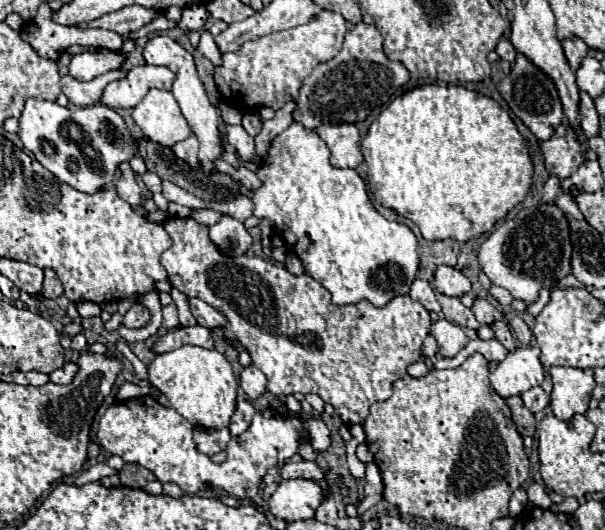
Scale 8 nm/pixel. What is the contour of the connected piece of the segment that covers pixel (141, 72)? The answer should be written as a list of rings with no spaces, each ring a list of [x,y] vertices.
[[[143,64],[129,70],[129,76],[125,80],[109,84],[109,88],[105,88],[105,96],[101,98],[101,104],[109,108],[133,108],[151,88],[171,90],[173,80],[175,72],[169,68]]]

